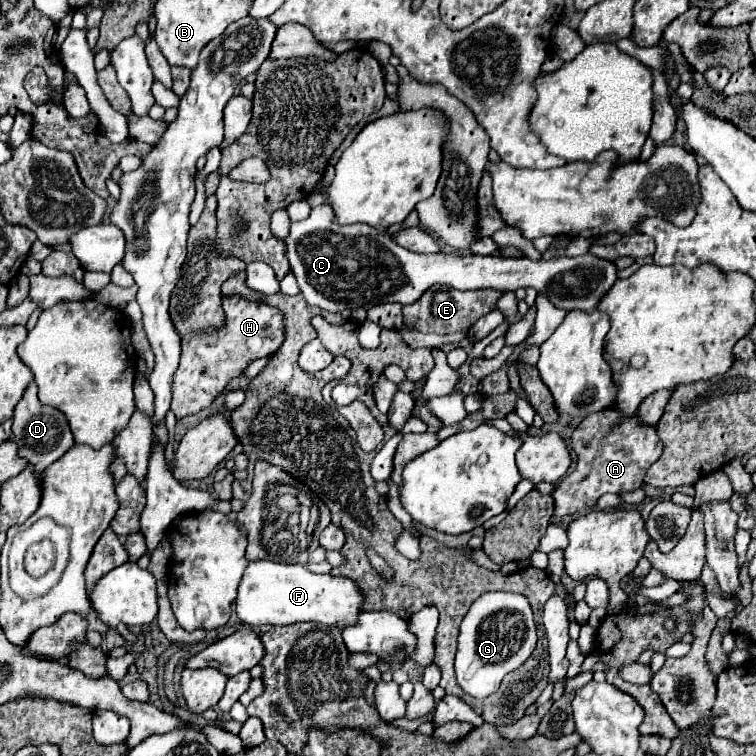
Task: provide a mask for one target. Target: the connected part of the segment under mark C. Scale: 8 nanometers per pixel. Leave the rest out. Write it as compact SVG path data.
M319 205L303 221L291 223L289 235L283 239L285 255L291 271L301 287L307 303L329 311L341 313L345 309L371 309L381 303L415 303L433 285L447 285L461 291L469 289L497 289L515 291L519 287L533 287L545 293L559 309L593 311L603 295L617 281L617 269L611 261L599 259L591 253L579 257L559 257L551 261L499 259L499 255L421 255L399 247L387 233L367 225L337 225L331 223L331 207Z

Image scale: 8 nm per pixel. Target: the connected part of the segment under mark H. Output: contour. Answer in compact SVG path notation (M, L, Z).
M221 295L221 305L225 313L223 327L201 335L191 333L181 339L181 363L173 373L171 383L171 411L177 419L207 409L229 381L241 375L251 361L273 355L285 341L285 321L277 307L247 301L239 295Z

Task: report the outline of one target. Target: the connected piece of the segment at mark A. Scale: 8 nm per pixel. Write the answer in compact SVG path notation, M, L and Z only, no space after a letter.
M613 407L585 417L575 429L571 445L577 453L577 467L553 491L557 517L593 509L605 493L629 493L639 489L643 485L645 471L659 459L663 449L655 427L639 427L637 417L621 419Z

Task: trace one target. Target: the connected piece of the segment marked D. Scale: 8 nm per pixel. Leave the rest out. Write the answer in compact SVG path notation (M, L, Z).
M31 381L29 387L25 389L21 401L15 407L13 415L13 441L17 443L17 453L23 457L35 473L41 473L45 467L55 463L59 457L63 457L71 447L73 447L73 435L67 423L67 417L57 411L51 405L43 405L37 399L37 385Z

